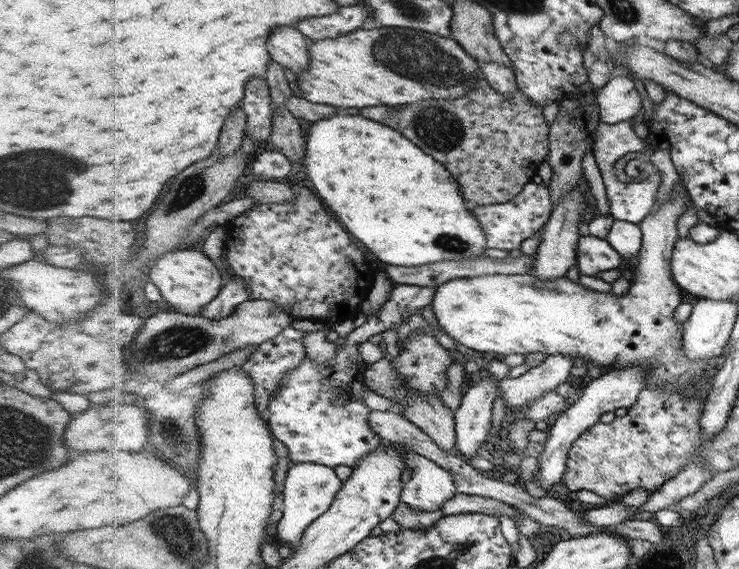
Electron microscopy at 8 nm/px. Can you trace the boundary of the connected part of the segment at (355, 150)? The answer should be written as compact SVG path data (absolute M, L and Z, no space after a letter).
M341 112L306 126L308 154L303 170L321 198L375 258L386 265L423 266L484 256L487 249L485 230L462 196L461 184L440 161L424 154L400 132L364 116Z

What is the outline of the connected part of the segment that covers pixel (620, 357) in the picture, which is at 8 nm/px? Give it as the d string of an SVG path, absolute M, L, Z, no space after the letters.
M681 180L681 182L675 186L675 190L671 192L671 198L664 204L661 204L661 206L656 207L656 209L649 215L646 215L646 218L640 222L643 239L641 242L641 249L637 254L638 266L636 266L634 281L631 282L627 294L625 295L616 296L613 295L612 291L599 292L585 288L580 285L579 282L575 283L573 280L570 280L566 275L558 277L557 279L552 279L551 281L539 281L538 277L529 274L485 274L484 276L469 276L468 278L455 278L454 280L449 280L448 282L444 282L444 284L440 284L439 287L436 287L431 305L437 321L446 334L450 335L456 342L481 353L496 353L502 354L505 357L511 354L530 355L532 353L546 353L548 356L568 355L572 360L578 357L583 361L590 361L598 365L598 367L601 367L604 371L615 370L619 367L628 367L628 365L640 365L640 367L644 367L646 371L648 371L647 388L666 385L668 391L678 389L678 391L682 391L682 393L689 393L694 386L698 386L698 384L704 381L706 372L711 371L711 367L715 365L715 362L704 360L704 358L702 358L702 360L690 360L690 358L682 356L682 349L680 349L680 347L682 347L683 342L683 324L674 319L674 310L680 306L682 295L680 295L680 286L678 286L677 281L674 280L673 270L671 269L671 256L673 256L673 250L679 238L677 231L678 219L689 209L687 208L688 197L690 197L688 195L688 190L685 188L683 180Z

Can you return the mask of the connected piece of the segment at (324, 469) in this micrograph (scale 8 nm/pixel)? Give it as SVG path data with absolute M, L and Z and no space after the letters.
M295 463L290 469L281 506L284 512L278 525L278 536L292 544L300 542L306 530L325 515L337 502L338 493L344 489L344 481L337 468L318 463Z

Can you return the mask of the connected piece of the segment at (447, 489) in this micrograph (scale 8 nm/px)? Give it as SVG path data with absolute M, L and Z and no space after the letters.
M412 451L405 452L403 461L405 462L405 467L412 470L412 478L403 487L401 502L405 502L410 508L419 511L435 511L442 508L446 500L457 496L456 482L453 481L452 473L449 470L442 468L428 457Z

